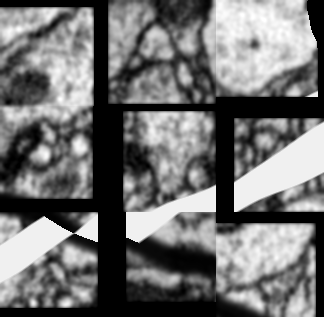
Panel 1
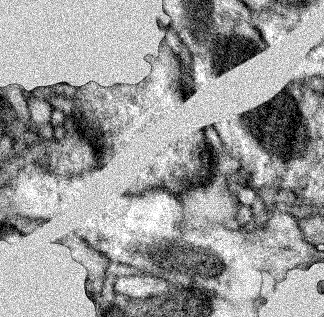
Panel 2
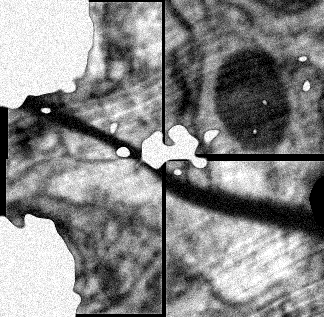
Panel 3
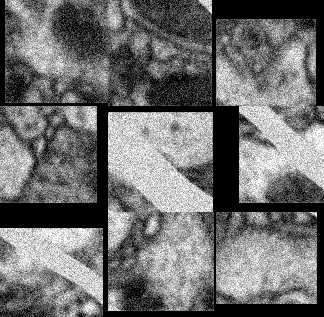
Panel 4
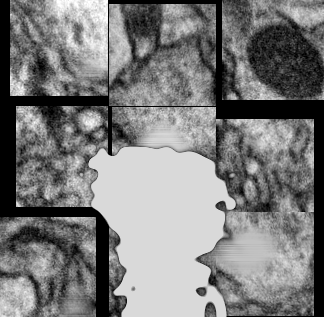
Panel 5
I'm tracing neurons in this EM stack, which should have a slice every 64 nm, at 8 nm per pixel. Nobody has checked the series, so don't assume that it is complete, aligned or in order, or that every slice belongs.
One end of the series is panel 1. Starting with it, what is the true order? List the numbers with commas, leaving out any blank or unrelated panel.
1, 4, 2, 5, 3

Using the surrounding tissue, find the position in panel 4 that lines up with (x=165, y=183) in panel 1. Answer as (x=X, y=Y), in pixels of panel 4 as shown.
(x=183, y=303)

